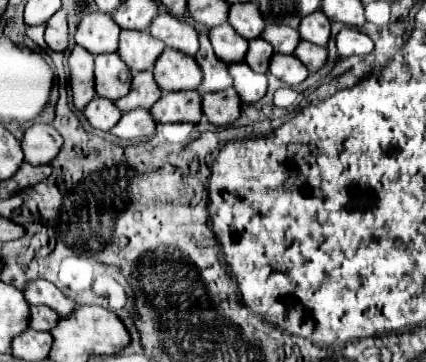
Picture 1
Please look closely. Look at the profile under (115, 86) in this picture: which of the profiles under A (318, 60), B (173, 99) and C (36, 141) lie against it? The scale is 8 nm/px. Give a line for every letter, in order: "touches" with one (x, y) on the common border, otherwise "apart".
A: apart
B: apart
C: apart

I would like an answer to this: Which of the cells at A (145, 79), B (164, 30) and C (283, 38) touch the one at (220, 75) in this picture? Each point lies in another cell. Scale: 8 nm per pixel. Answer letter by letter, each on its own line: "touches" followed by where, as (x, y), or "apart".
A: apart
B: touches (199, 44)
C: apart

